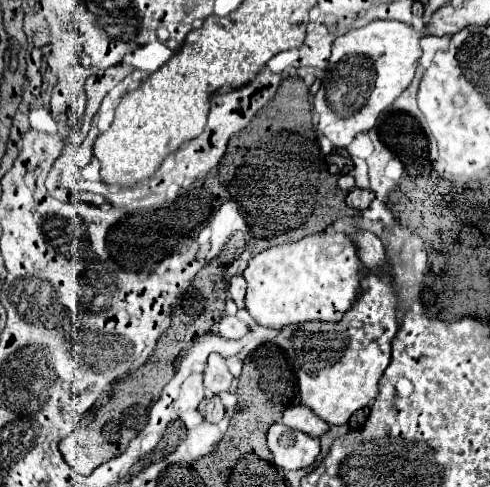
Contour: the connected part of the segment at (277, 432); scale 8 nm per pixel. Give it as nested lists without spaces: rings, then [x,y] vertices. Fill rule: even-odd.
[[[274,423],[268,429],[268,449],[278,467],[296,471],[314,463],[320,453],[320,441],[296,429],[288,429],[282,423]]]

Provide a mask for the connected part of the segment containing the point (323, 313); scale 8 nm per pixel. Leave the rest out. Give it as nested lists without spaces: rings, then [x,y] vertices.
[[[316,233],[294,243],[274,245],[258,253],[256,257],[252,257],[246,271],[242,273],[244,279],[248,281],[246,309],[256,323],[272,329],[280,329],[284,325],[298,325],[314,319],[340,321],[340,317],[352,307],[360,291],[360,285],[358,285],[360,269],[362,269],[362,263],[356,257],[356,249],[344,233]]]

